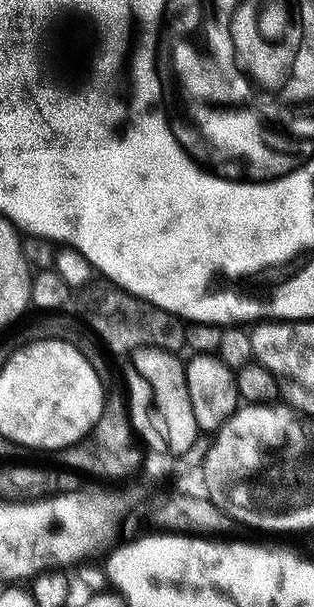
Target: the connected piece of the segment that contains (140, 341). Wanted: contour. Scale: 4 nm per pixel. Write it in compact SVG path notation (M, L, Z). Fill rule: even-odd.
M105 280L91 281L89 286L81 287L80 294L82 294L81 321L93 331L99 343L101 343L111 355L122 354L122 356L129 356L134 350L139 350L145 346L155 346L157 350L178 352L181 351L180 348L183 349L183 347L187 345L187 323L183 321L183 319L178 318L172 312L168 312L156 304L145 302L143 298L137 298L136 295L128 293L120 286L115 286L112 282Z

